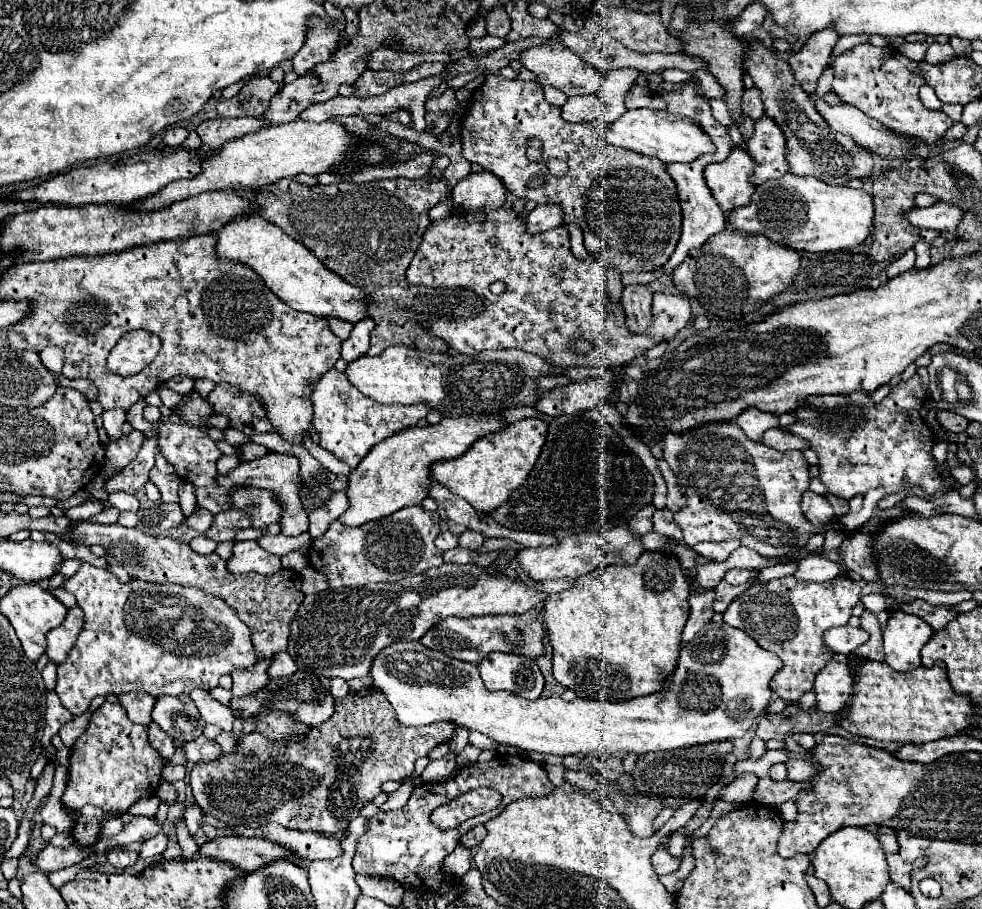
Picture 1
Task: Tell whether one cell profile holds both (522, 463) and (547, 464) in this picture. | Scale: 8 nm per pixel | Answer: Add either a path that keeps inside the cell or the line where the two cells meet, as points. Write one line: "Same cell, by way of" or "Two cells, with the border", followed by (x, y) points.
Two cells, with the border (490, 514), (496, 507), (507, 503), (510, 495), (524, 483), (530, 471), (534, 468), (547, 437), (548, 419)

